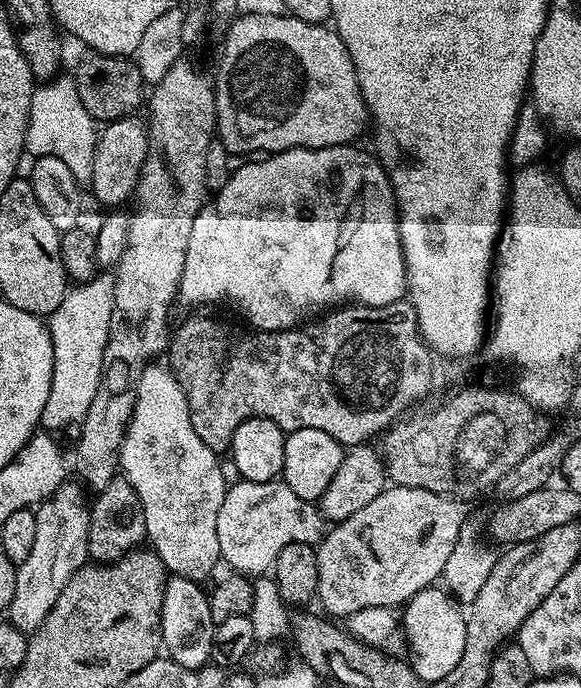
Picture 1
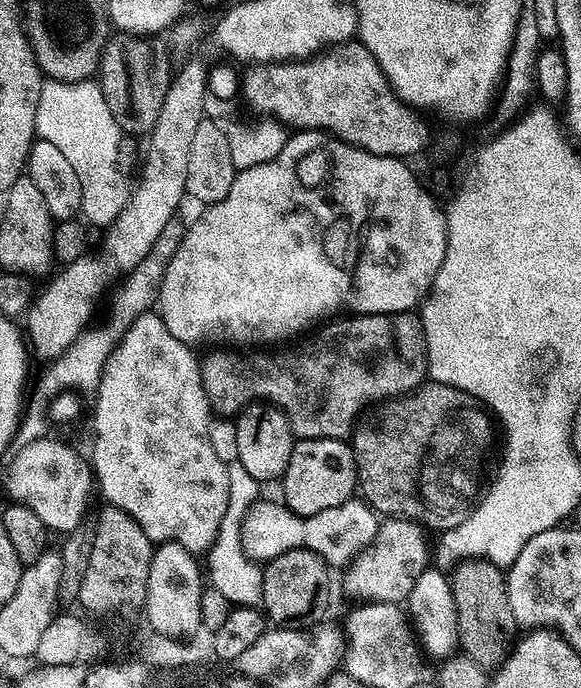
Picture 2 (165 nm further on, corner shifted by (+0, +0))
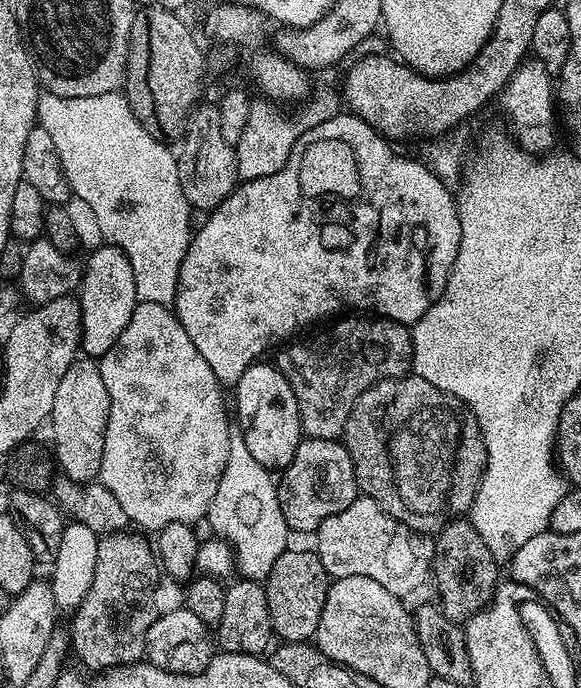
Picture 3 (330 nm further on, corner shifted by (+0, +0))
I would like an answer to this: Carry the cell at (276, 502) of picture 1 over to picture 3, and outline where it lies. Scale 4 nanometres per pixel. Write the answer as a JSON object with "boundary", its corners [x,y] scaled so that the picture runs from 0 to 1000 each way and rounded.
{"boundary":[[[621,719],[592,743],[558,754],[544,772],[544,802],[570,842],[642,840],[690,869],[716,859],[740,837],[740,814],[714,797],[707,769],[664,749],[633,721]]]}

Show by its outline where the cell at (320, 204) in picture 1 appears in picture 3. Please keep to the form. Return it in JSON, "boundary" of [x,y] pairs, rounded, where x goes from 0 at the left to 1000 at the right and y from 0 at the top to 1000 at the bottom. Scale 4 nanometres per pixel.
{"boundary":[[[587,166],[571,170],[566,176],[554,177],[552,182],[544,182],[537,188],[527,188],[525,192],[511,201],[509,211],[504,212],[497,233],[491,235],[491,240],[485,241],[477,251],[465,253],[461,257],[448,257],[442,262],[418,263],[418,266],[404,273],[404,276],[401,276],[401,279],[398,279],[398,282],[394,282],[394,285],[391,285],[387,291],[370,302],[363,313],[360,313],[365,315],[361,315],[346,331],[343,327],[343,330],[336,333],[330,344],[330,355],[324,359],[324,368],[310,388],[310,403],[306,404],[306,416],[303,417],[299,452],[313,471],[313,478],[320,480],[320,485],[324,485],[327,494],[334,497],[336,507],[348,515],[356,531],[361,532],[361,538],[368,541],[379,555],[384,555],[387,560],[392,557],[392,561],[404,560],[406,552],[417,549],[417,544],[423,536],[430,533],[430,531],[442,528],[442,525],[453,519],[448,516],[451,516],[460,506],[470,504],[468,507],[473,507],[477,503],[501,496],[504,490],[516,485],[508,485],[508,483],[516,483],[522,477],[534,475],[542,465],[558,465],[563,459],[571,458],[571,461],[577,461],[580,456],[585,456],[577,456],[577,453],[585,453],[590,448],[606,448],[599,451],[618,451],[627,456],[645,456],[649,461],[664,465],[682,465],[687,471],[707,474],[714,471],[718,465],[726,462],[726,456],[733,456],[733,451],[740,451],[740,445],[747,445],[747,439],[754,439],[754,433],[768,422],[768,410],[775,404],[775,392],[781,387],[781,375],[788,375],[788,358],[792,356],[792,305],[787,292],[781,289],[780,281],[778,285],[771,281],[769,273],[773,272],[745,254],[742,244],[726,237],[721,231],[716,231],[716,234],[706,233],[699,227],[687,227],[687,224],[673,214],[680,215],[666,202],[663,202],[663,199],[656,198],[652,192],[644,190],[642,186],[623,172],[616,172],[604,166]]]}

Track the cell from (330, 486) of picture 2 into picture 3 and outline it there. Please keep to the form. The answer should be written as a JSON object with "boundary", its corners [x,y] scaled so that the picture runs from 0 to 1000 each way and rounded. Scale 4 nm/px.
{"boundary":[[[518,638],[513,654],[499,672],[499,677],[487,682],[484,692],[489,693],[480,693],[475,717],[485,735],[485,753],[492,753],[496,766],[504,775],[542,775],[558,754],[582,747],[583,743],[596,741],[616,722],[613,690],[609,689],[606,667],[602,666],[599,653],[592,650],[585,640]]]}

